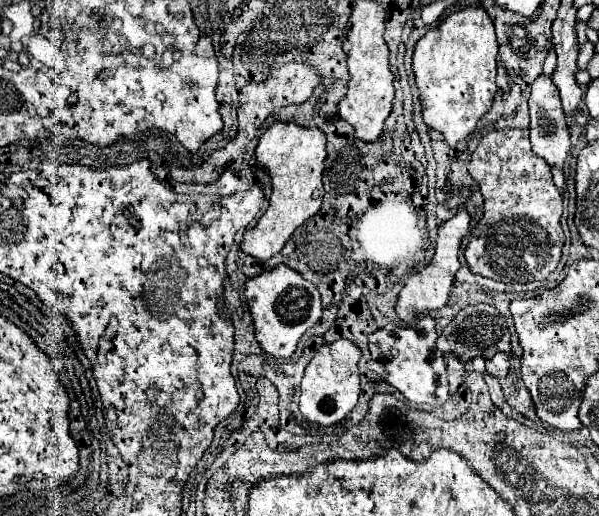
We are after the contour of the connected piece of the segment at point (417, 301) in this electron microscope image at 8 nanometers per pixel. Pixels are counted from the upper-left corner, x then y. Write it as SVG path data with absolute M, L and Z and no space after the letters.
M461 211L457 213L455 217L451 217L449 221L445 221L441 227L439 227L439 233L437 233L437 245L435 245L435 257L433 261L417 275L413 275L407 285L401 289L399 293L399 301L395 305L397 309L397 315L403 323L411 325L419 313L423 311L431 311L431 309L441 309L447 299L449 299L449 291L451 291L451 285L455 281L455 273L459 271L459 249L461 249L461 241L463 237L469 233L469 223L471 223L471 217L467 211Z

